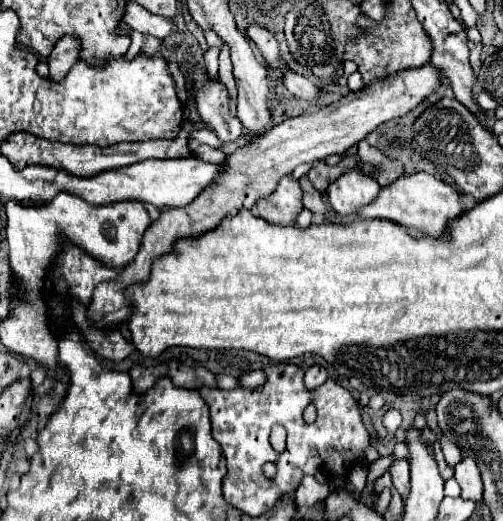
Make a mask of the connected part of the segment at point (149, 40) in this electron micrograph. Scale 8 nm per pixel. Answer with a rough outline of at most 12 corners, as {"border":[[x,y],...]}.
{"border":[[146,36],[142,52],[146,56],[160,52],[166,46],[156,36]]}

